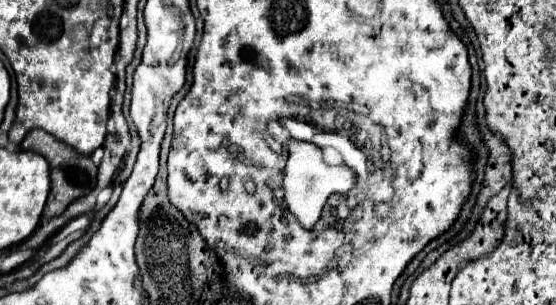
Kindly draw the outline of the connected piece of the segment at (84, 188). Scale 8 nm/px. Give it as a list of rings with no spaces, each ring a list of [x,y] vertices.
[[[31,130],[23,142],[21,142],[23,150],[31,150],[37,152],[41,156],[45,156],[45,160],[49,160],[49,168],[51,168],[51,192],[49,192],[49,200],[45,204],[45,212],[43,218],[53,218],[59,216],[73,200],[89,194],[95,186],[95,178],[97,178],[97,168],[91,162],[89,156],[79,154],[75,148],[71,148],[65,142],[59,142],[57,138],[53,138],[49,132],[45,130]]]

